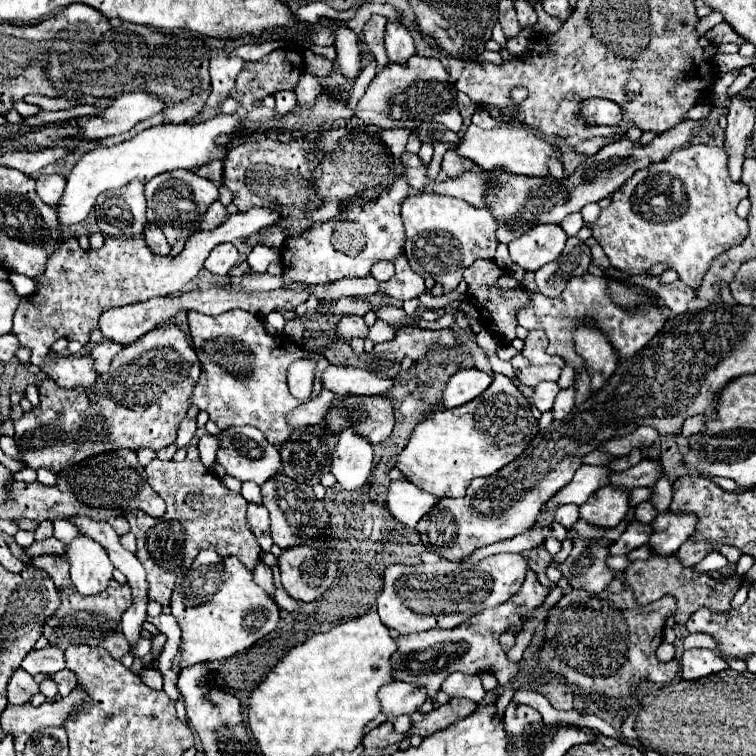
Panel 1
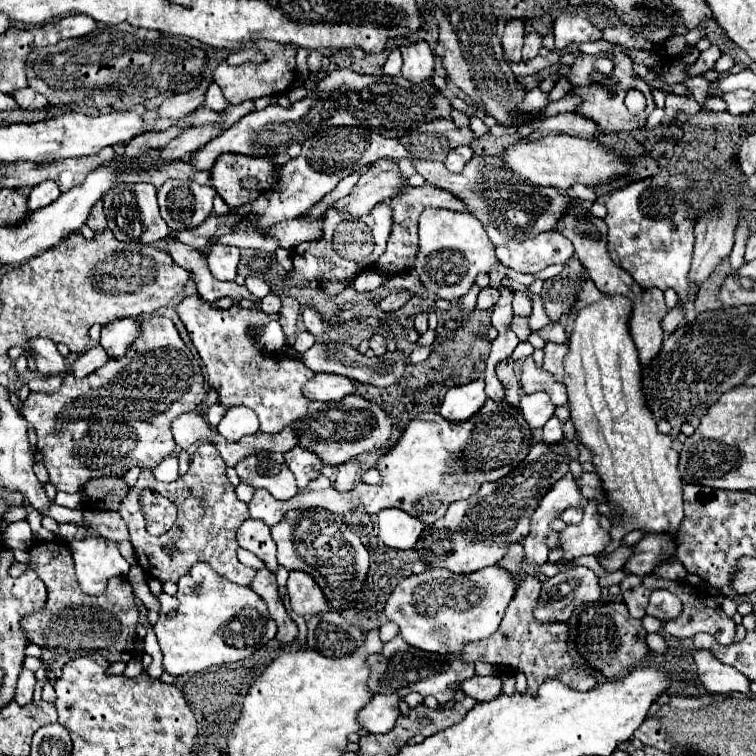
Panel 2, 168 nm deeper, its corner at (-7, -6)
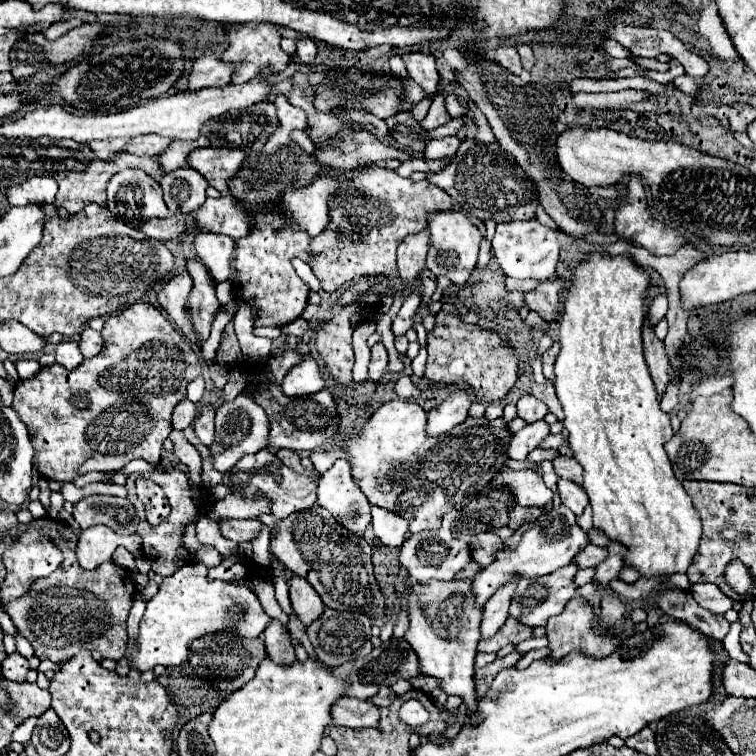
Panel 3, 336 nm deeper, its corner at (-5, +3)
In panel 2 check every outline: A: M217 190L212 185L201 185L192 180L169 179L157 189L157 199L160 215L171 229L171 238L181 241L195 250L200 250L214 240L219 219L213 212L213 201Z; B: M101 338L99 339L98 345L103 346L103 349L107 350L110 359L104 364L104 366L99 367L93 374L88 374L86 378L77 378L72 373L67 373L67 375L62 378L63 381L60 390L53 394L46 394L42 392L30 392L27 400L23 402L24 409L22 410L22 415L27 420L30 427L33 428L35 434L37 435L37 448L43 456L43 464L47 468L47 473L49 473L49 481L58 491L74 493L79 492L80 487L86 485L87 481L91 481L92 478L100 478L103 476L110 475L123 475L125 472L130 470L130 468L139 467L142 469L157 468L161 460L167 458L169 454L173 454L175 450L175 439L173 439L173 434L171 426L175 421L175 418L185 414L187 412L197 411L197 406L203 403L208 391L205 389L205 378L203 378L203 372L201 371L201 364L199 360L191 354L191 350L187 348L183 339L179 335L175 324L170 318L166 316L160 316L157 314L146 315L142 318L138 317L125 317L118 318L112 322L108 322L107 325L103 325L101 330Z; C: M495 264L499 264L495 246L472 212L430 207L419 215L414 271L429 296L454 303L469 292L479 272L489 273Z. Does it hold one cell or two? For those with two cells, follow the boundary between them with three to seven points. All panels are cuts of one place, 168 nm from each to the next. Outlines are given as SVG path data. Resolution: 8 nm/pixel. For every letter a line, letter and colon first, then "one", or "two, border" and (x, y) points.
A: two, border (212, 213), (199, 225), (190, 229), (172, 231)
B: two, border (141, 318), (139, 335), (121, 356), (110, 359)
C: one

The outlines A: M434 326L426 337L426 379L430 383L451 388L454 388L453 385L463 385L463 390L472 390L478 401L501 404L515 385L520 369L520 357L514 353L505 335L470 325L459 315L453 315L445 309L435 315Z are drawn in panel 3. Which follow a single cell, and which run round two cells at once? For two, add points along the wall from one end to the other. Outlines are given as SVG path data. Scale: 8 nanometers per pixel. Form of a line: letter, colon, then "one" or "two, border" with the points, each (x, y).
A: one

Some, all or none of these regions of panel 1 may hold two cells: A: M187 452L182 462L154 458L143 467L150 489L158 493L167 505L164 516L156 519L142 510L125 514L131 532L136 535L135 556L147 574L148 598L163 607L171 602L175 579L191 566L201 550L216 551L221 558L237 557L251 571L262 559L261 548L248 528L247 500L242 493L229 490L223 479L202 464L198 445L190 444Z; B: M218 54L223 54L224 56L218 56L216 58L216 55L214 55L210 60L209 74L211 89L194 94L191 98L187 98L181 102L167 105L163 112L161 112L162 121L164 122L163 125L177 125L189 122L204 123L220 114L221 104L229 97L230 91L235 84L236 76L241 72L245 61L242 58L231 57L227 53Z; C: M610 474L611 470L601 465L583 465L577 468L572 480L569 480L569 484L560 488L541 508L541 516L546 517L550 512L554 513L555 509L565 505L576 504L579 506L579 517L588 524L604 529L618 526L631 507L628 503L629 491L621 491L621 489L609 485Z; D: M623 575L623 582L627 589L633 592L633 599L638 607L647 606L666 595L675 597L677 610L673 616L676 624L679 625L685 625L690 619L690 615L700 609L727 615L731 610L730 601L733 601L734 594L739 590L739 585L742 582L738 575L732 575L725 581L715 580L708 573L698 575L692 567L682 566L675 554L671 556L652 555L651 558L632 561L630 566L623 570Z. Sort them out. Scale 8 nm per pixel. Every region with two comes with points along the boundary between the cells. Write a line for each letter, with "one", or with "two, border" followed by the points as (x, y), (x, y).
A: one
B: two, border (210, 90), (201, 108), (192, 118), (193, 121)
C: two, border (608, 485), (598, 488), (579, 506)
D: one

